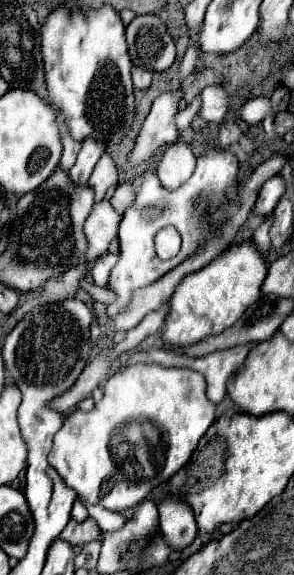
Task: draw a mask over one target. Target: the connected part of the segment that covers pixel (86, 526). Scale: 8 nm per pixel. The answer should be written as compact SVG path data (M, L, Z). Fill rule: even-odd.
M70 519L60 537L62 537L62 541L68 541L72 545L90 543L90 541L98 541L100 539L100 529L98 529L94 519L86 519L82 523Z

